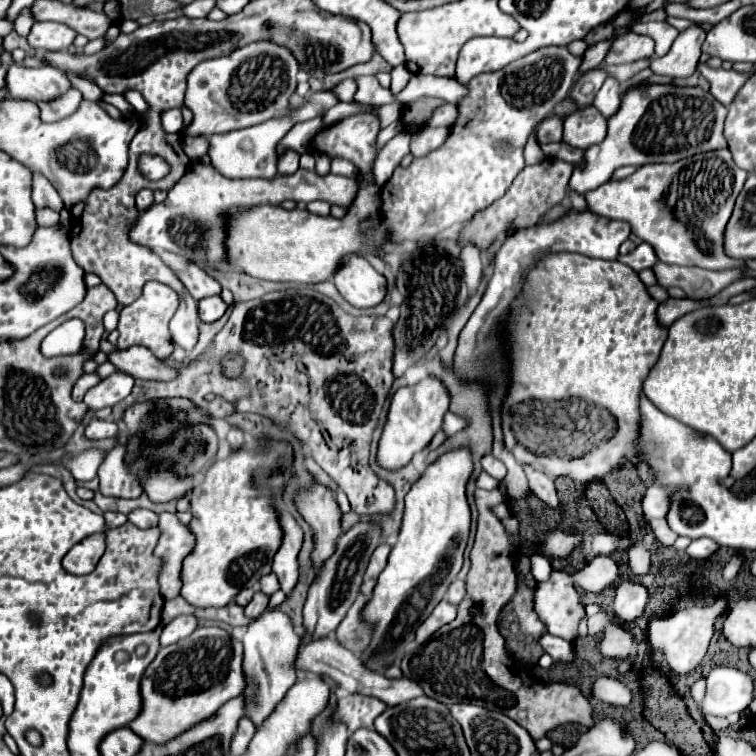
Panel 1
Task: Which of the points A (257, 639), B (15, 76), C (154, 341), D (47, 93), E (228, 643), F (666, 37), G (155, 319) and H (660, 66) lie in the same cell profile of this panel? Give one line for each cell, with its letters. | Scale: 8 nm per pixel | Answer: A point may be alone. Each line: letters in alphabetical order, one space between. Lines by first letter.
A
B D
C G
E
F
H

